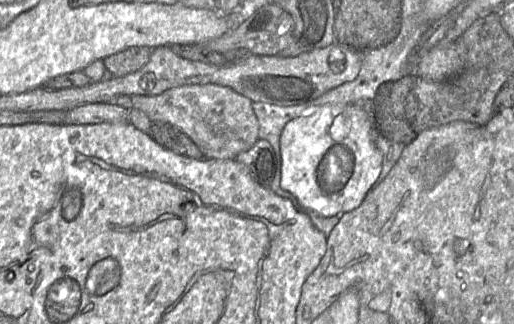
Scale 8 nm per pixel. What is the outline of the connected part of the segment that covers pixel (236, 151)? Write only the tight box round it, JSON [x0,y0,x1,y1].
[130,83,259,159]

